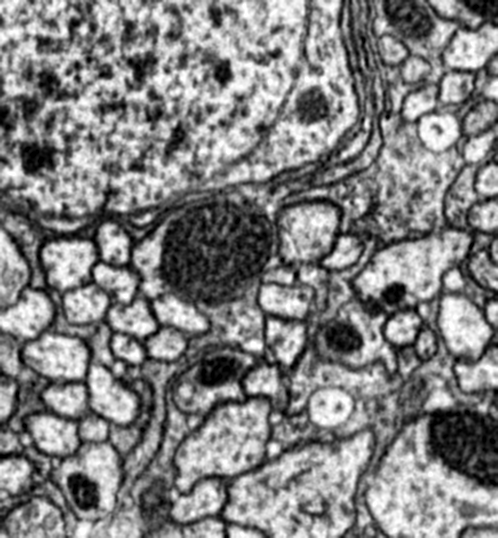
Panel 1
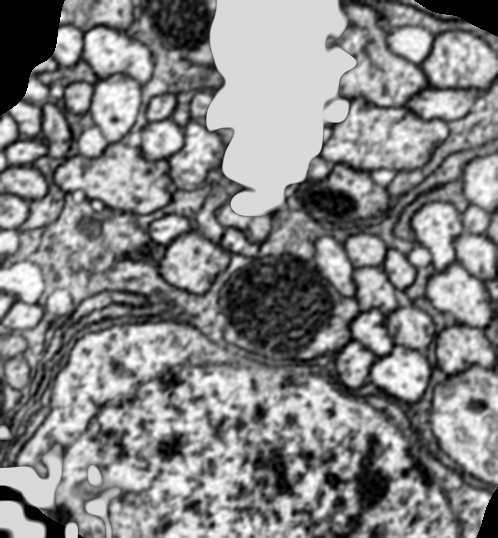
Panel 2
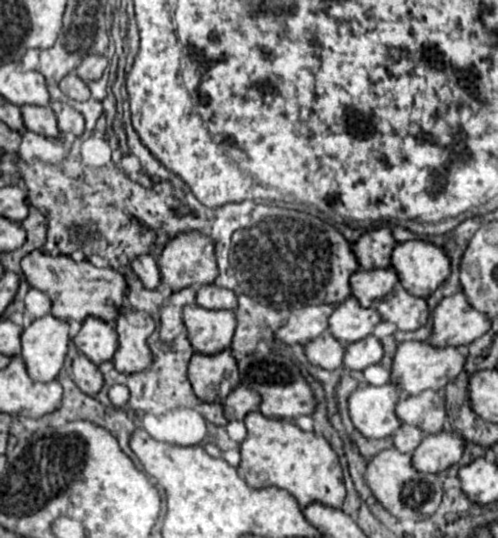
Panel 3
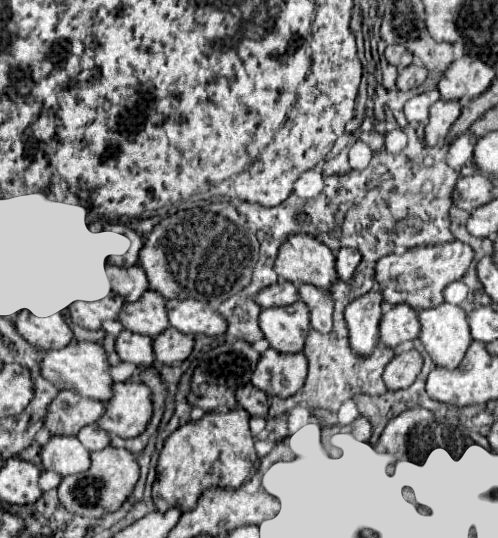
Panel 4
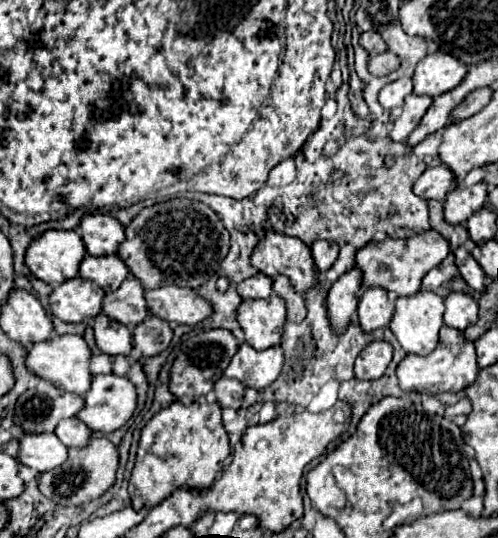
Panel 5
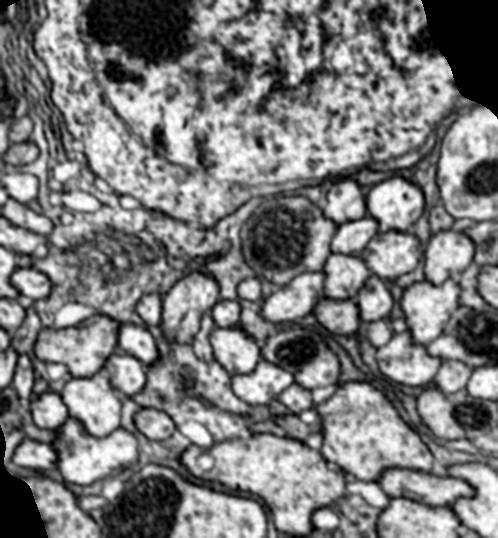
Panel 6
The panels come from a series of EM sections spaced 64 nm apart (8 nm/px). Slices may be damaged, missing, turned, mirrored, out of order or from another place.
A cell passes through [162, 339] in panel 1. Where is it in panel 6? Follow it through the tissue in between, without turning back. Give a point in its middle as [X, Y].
[341, 318]

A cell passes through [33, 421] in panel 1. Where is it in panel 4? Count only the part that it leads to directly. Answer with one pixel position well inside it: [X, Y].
[66, 456]

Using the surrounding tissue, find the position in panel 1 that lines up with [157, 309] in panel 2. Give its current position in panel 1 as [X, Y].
[312, 180]

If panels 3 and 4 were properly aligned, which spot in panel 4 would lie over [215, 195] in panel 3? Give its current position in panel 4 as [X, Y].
[274, 188]

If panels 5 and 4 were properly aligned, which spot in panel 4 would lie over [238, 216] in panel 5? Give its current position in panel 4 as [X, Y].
[265, 227]

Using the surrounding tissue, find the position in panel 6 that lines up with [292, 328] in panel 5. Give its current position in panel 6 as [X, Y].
[212, 361]

